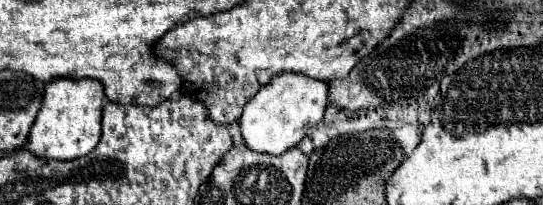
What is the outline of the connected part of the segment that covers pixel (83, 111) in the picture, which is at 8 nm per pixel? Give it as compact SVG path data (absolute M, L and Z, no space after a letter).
M54 79L46 85L42 97L42 109L38 111L34 125L28 135L24 149L42 159L70 161L90 153L100 141L100 119L102 119L104 93L98 81L90 79Z

